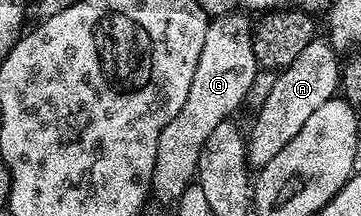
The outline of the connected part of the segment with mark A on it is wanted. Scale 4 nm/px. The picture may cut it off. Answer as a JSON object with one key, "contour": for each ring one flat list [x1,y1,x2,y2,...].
{"contour":[[315,39,311,43,307,43,307,47,303,47,303,51,300,53,299,59,295,59,295,63,291,63,274,76,271,91,260,102,261,110,258,111,253,126,247,129,245,160,254,170,260,171,264,165,271,163,271,159,275,159,275,155,279,155,279,151,283,151,283,147,287,147,287,143,291,143,291,139,295,139,295,135,299,135,303,123,307,123,309,116,319,107,323,107,323,103,338,96,341,65,339,60,337,61,337,57,339,57,338,50,334,49,328,40]]}

